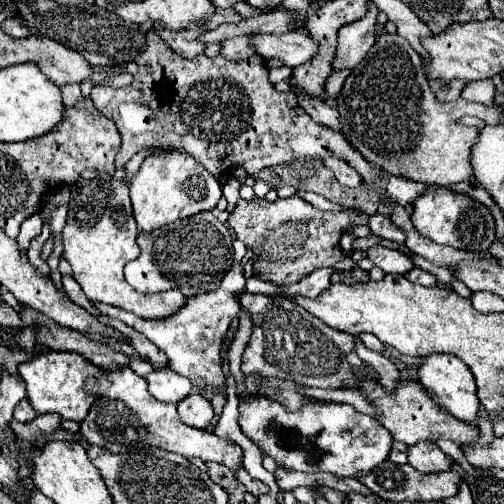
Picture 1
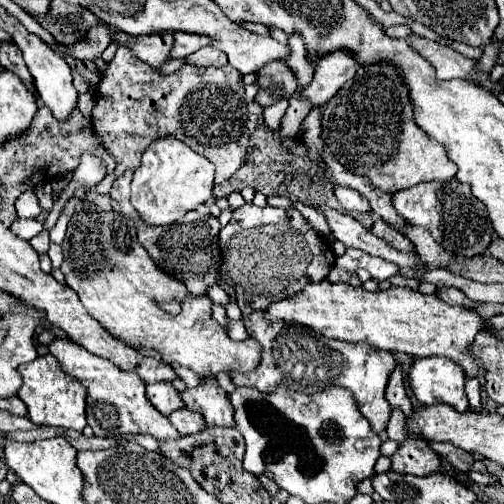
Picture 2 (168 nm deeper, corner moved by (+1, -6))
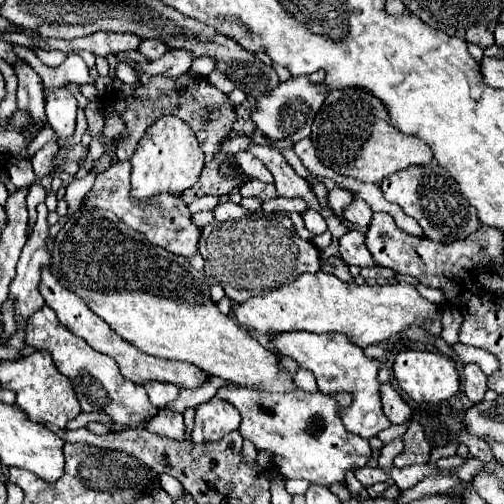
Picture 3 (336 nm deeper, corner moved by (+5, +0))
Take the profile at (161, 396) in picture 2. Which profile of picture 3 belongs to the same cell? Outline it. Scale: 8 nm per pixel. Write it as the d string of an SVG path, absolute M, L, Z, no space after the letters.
M148 381L144 383L144 389L148 393L148 399L154 407L166 407L170 401L174 401L178 397L180 389L174 389L174 385L170 383L162 383L162 381Z

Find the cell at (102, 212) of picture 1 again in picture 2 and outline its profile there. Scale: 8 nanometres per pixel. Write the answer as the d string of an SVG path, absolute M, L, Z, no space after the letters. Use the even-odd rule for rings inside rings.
M88 201L78 203L76 213L70 217L62 251L64 263L60 269L68 287L78 293L88 313L126 345L156 349L164 355L166 363L186 365L198 375L234 369L250 371L258 365L260 345L254 339L242 343L232 341L212 319L212 301L206 295L188 297L184 283L168 277L156 267L138 243L136 227L126 215L98 211L98 207ZM168 299L182 301L180 315L168 315L154 303Z

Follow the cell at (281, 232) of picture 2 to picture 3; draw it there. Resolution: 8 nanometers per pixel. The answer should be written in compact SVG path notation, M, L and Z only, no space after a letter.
M232 201L214 207L214 221L202 227L198 251L204 257L204 275L210 283L220 283L226 295L242 303L256 295L266 295L282 283L292 283L302 273L316 273L320 269L320 253L310 243L296 235L288 217L274 213L246 211Z

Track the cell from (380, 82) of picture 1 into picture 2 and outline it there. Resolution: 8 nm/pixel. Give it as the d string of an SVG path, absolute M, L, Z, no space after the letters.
M388 61L360 67L326 103L322 139L346 169L368 177L374 187L392 195L418 183L450 181L456 175L456 165L448 159L446 149L414 123L410 91L398 67Z

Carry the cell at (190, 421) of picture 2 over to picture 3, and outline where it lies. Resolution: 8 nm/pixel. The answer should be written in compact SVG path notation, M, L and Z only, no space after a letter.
M160 411L154 419L148 421L146 429L158 433L160 437L170 437L174 441L184 439L184 417L174 411Z

